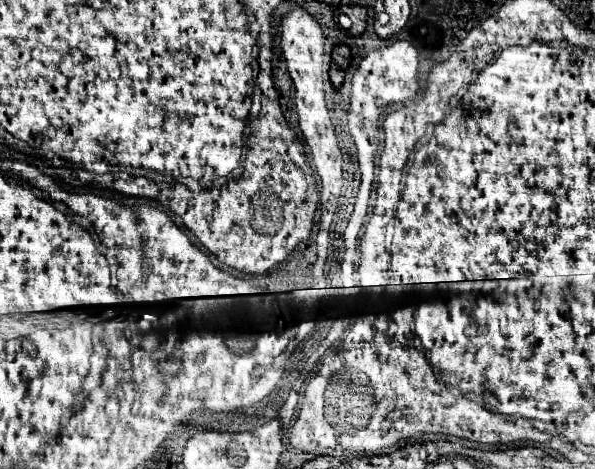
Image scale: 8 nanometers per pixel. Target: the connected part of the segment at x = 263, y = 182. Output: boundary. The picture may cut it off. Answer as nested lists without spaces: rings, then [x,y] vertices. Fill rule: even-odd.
[[[274,87],[273,95],[262,95],[262,110],[256,118],[250,119],[246,129],[250,143],[243,177],[229,179],[225,189],[211,187],[201,193],[191,193],[178,181],[169,186],[136,176],[123,185],[123,193],[131,197],[159,199],[163,207],[181,217],[187,229],[180,228],[203,253],[209,251],[223,265],[243,273],[263,275],[281,263],[299,243],[317,243],[321,217],[321,178],[299,129],[295,94],[288,109],[282,108],[280,97],[283,96]],[[305,165],[313,171],[303,171]]]

